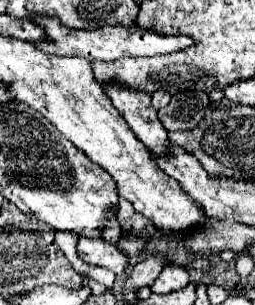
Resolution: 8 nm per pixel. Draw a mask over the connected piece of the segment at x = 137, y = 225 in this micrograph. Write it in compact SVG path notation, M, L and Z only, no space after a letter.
M119 198L119 210L117 210L117 220L123 230L137 230L143 232L147 238L155 234L155 226L149 218L141 216L137 210L133 210L133 204L125 198Z

